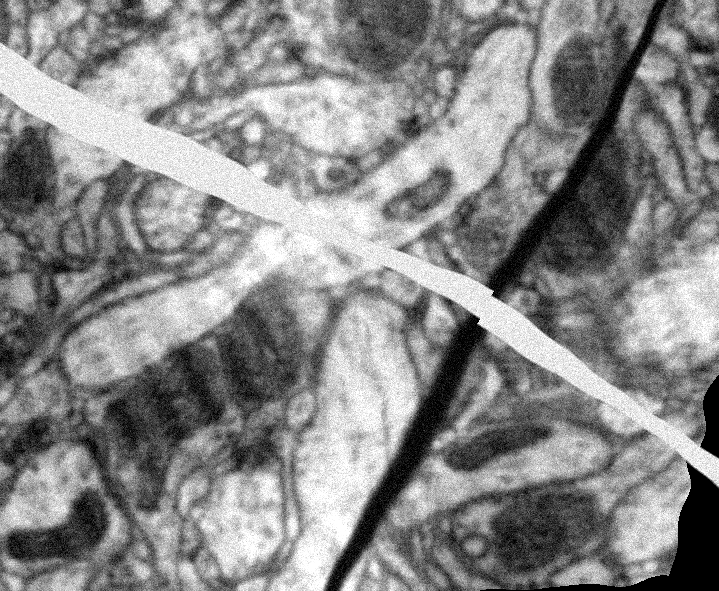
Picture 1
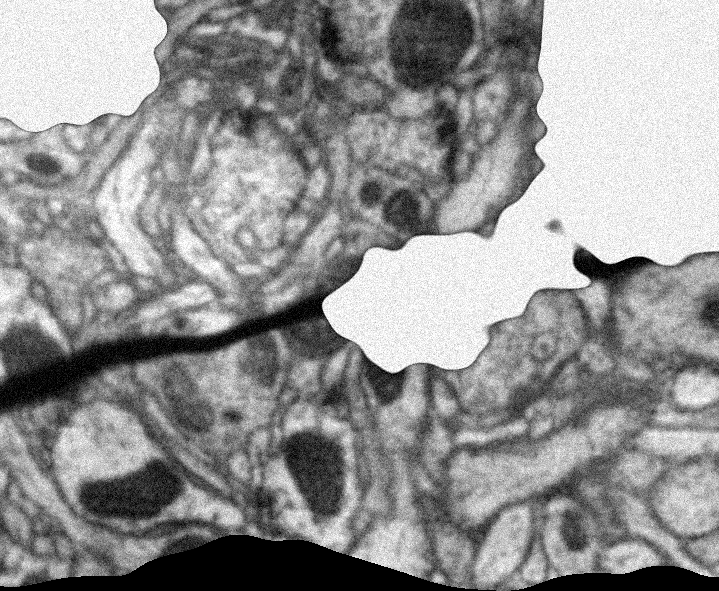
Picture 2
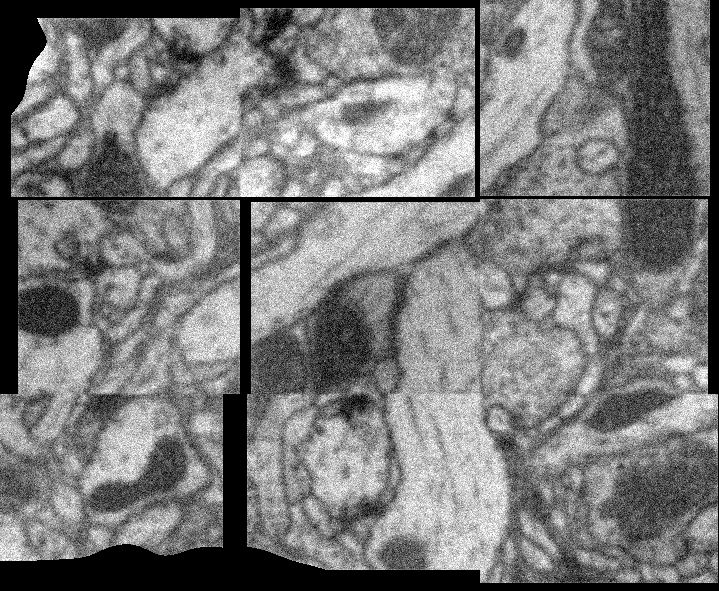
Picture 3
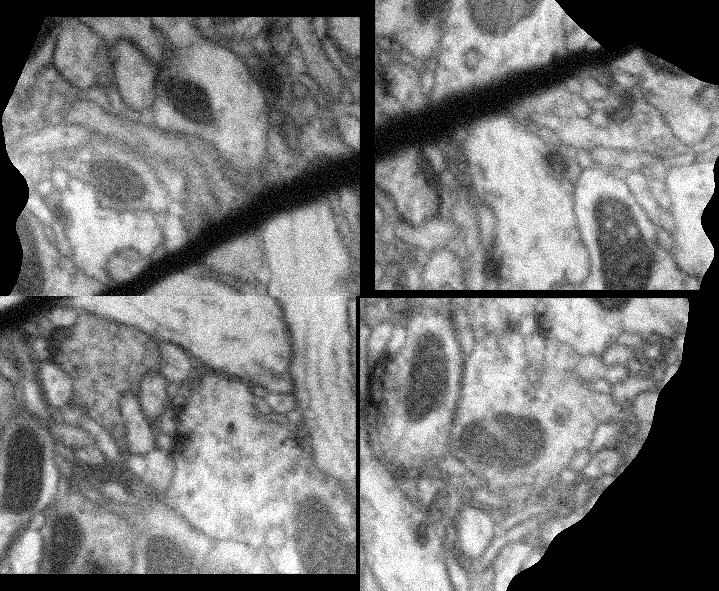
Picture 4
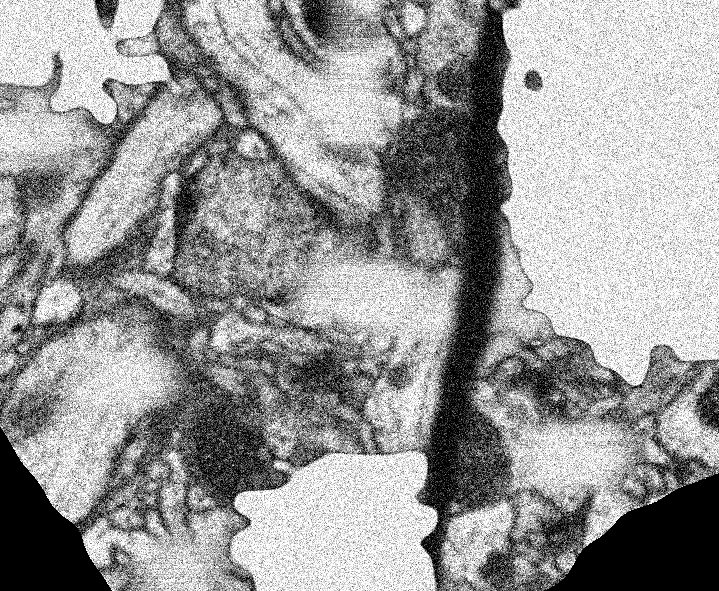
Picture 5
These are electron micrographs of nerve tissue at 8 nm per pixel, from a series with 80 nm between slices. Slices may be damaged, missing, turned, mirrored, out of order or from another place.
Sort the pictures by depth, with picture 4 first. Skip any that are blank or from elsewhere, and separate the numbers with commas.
4, 3, 1, 5, 2

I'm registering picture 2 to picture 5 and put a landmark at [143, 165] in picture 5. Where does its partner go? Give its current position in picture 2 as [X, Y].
[552, 454]

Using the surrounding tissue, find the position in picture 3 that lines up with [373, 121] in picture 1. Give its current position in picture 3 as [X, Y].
[418, 117]

